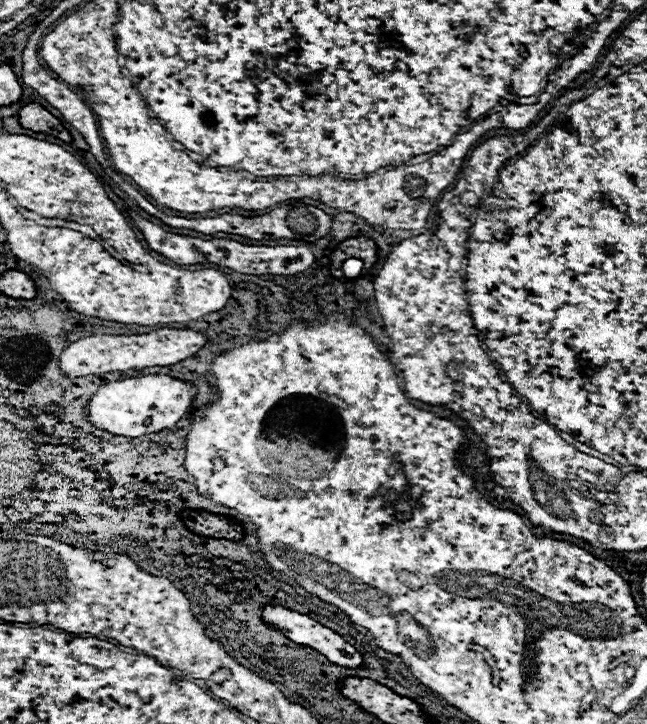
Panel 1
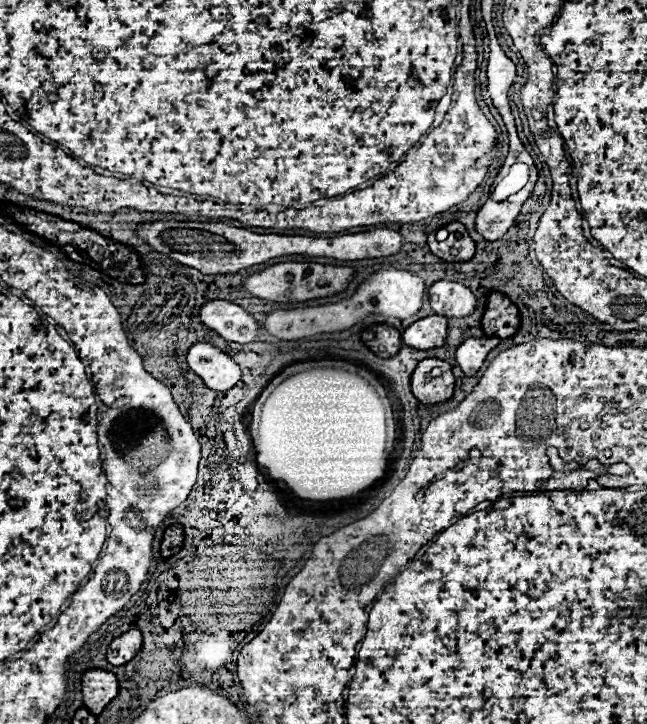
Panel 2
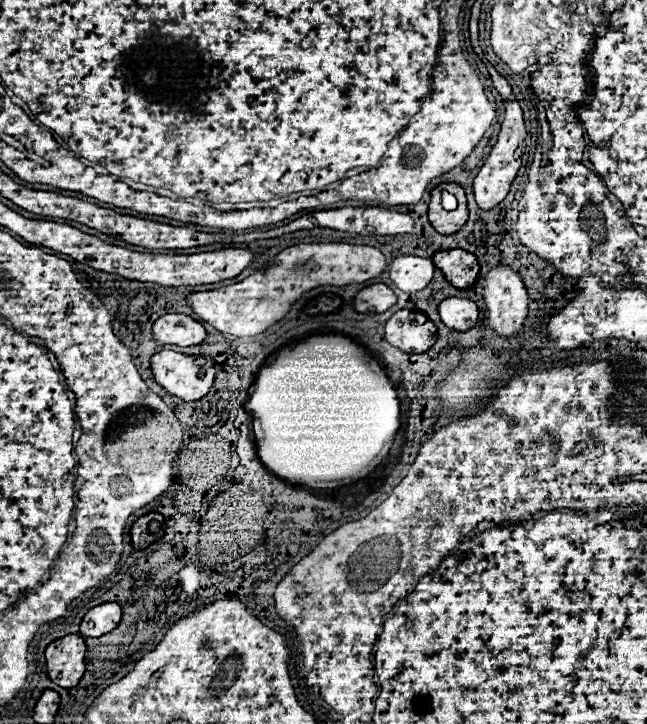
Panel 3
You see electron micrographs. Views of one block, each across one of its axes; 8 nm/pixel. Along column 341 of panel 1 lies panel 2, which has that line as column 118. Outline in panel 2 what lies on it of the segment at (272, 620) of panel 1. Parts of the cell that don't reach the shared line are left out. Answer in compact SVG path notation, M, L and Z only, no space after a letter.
M128 630L112 640L108 646L108 662L114 666L122 666L134 658L134 654L142 648L142 634L138 630Z

